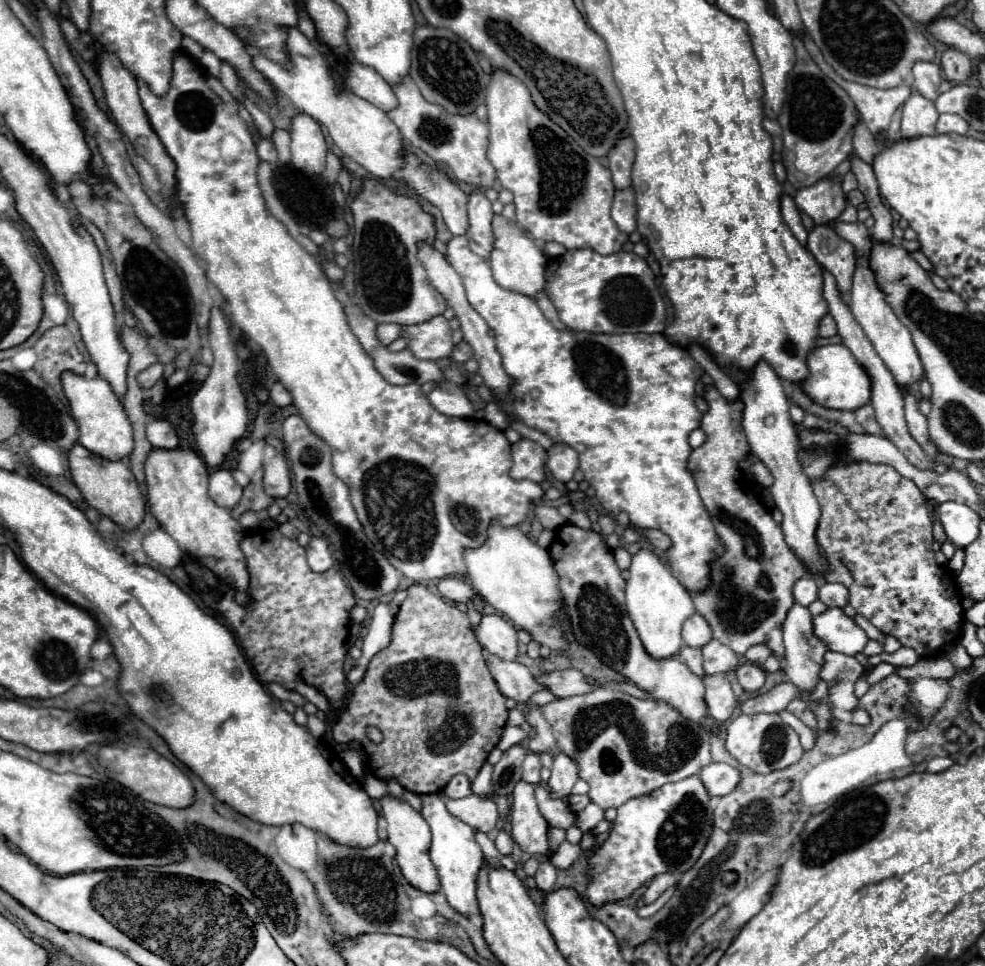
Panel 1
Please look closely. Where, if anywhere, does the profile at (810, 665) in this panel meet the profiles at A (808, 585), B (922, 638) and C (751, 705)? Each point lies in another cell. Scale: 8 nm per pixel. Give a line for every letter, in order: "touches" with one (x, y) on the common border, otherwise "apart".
A: touches (800, 604)
B: apart
C: touches (794, 685)

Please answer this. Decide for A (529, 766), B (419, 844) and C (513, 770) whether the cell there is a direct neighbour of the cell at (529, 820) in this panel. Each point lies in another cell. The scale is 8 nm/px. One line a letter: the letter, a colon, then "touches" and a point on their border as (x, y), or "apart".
A: touches (528, 782)
B: apart
C: touches (514, 788)

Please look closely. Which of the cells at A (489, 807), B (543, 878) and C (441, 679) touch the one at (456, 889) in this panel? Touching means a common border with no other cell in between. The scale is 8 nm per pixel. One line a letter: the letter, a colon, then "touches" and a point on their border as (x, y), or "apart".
A: touches (453, 815)
B: apart
C: touches (429, 793)

